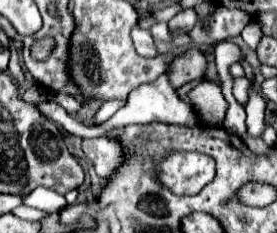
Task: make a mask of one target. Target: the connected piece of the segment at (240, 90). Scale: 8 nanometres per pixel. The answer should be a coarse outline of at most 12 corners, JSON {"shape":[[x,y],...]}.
{"shape":[[248,78],[234,80],[240,106],[248,102]]}

